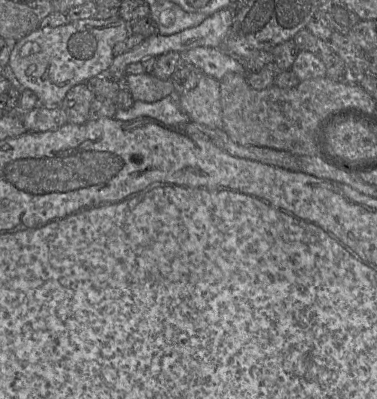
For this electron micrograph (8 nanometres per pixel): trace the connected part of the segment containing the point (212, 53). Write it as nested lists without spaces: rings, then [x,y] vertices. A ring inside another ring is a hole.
[[[196,47],[187,52],[178,52],[182,54],[182,60],[189,62],[199,68],[203,74],[221,80],[227,73],[247,74],[245,68],[234,58],[229,56],[224,50],[212,47]]]

